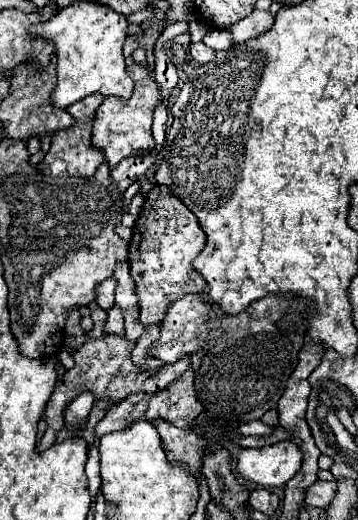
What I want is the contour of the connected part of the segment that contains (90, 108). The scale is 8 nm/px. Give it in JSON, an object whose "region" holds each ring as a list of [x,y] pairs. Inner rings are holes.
{"region":[[[89,95],[83,101],[77,101],[73,105],[67,107],[67,111],[73,115],[75,123],[65,129],[55,133],[53,141],[51,141],[51,149],[49,153],[43,157],[43,161],[37,165],[39,173],[43,173],[45,177],[91,177],[95,173],[95,169],[103,163],[103,153],[91,147],[91,125],[93,125],[93,117],[95,117],[95,109],[101,105],[103,97],[101,95]]]}

